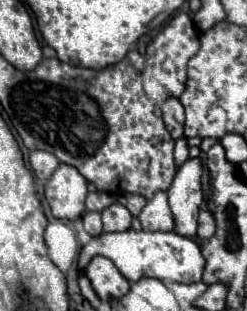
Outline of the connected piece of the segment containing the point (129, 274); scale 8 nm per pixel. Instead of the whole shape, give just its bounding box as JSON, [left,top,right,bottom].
[78,231,204,283]

